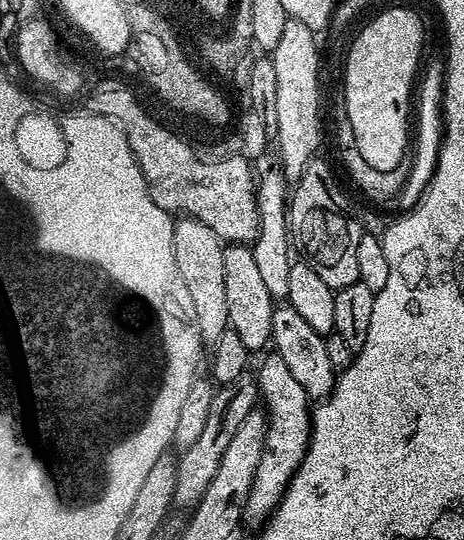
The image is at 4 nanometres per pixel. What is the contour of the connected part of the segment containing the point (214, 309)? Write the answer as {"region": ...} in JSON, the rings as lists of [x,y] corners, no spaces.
{"region":[[[182,217],[175,222],[172,249],[176,253],[176,265],[180,269],[180,277],[184,277],[184,285],[192,297],[192,305],[196,308],[196,325],[200,329],[203,340],[213,345],[230,326],[228,317],[228,293],[224,289],[224,244],[222,239],[204,221],[196,221]]]}

